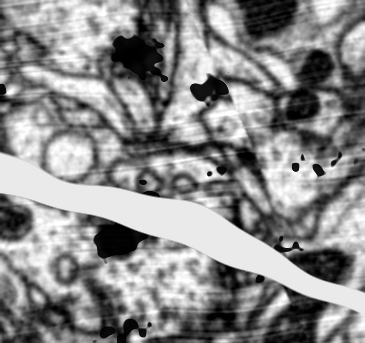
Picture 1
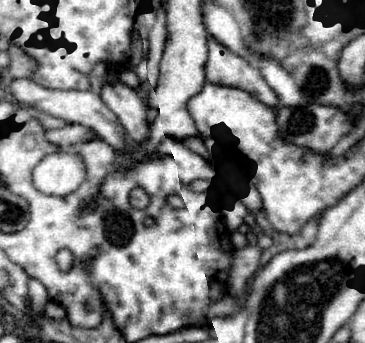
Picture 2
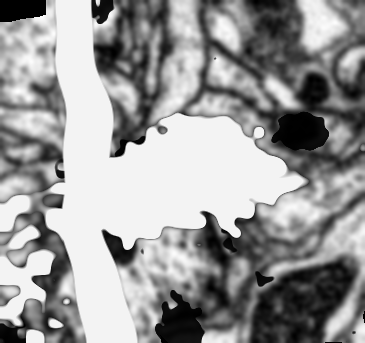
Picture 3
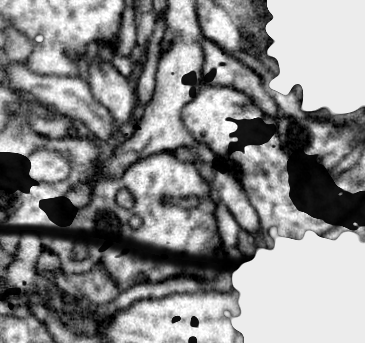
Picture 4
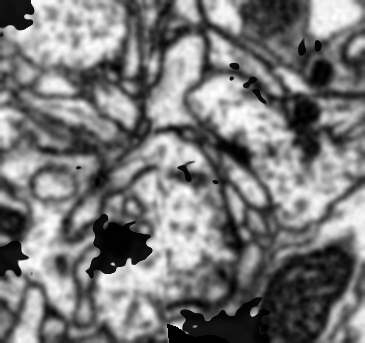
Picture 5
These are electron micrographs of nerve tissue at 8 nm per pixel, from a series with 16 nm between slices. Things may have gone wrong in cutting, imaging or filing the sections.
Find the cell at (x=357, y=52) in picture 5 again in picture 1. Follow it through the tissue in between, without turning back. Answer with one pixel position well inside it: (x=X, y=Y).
(x=355, y=45)

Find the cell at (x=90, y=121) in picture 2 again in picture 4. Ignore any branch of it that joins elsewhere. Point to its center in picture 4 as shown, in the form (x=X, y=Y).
(x=74, y=97)

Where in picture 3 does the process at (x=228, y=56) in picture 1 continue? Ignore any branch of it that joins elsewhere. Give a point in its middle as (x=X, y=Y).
(x=221, y=73)

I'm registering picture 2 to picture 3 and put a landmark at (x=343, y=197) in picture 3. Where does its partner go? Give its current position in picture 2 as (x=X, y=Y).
(x=336, y=190)

